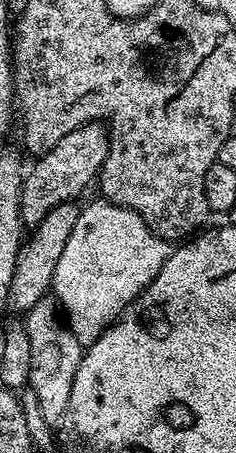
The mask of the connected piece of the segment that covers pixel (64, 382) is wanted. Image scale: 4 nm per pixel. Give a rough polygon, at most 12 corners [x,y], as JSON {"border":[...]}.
{"border":[[46,296],[24,315],[28,389],[62,421],[83,344]]}

